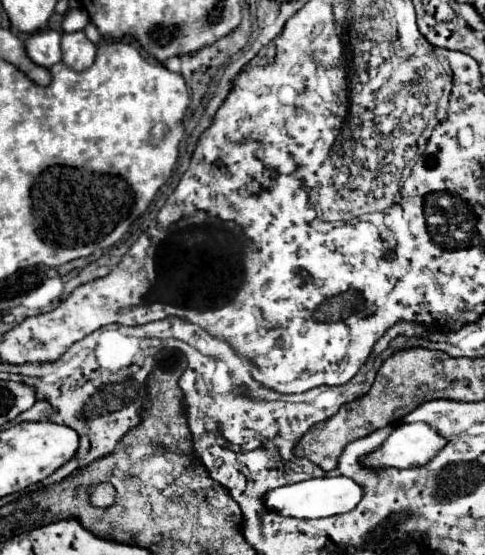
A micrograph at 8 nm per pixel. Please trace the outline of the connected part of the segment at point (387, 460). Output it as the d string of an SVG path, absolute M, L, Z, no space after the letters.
M403 423L397 425L389 439L371 455L363 457L361 461L367 467L397 467L409 469L419 467L431 461L439 449L447 445L447 439L439 435L427 423Z

